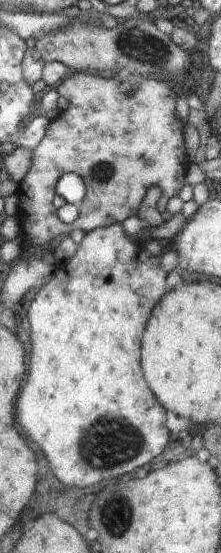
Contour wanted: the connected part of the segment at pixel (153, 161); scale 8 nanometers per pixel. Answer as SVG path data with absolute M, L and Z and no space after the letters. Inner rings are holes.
M73 72L72 76L67 79L63 79L60 85L57 87L57 92L62 97L68 100L68 108L60 113L50 121L46 133L38 146L31 151L31 166L28 173L24 176L24 179L18 183L16 194L19 197L19 210L18 219L21 221L22 235L21 237L27 238L29 243L37 251L43 251L46 249L52 249L58 242L58 240L64 236L69 236L74 229L83 229L85 232L90 232L96 228L103 228L115 223L122 223L127 217L137 216L140 203L146 195L146 191L152 185L158 185L162 193L157 203L157 210L162 214L166 209L166 204L172 197L177 196L179 191L184 187L184 175L186 175L187 169L191 168L190 161L186 155L186 149L184 148L184 136L183 136L183 123L180 121L180 117L176 114L176 92L173 89L174 84L168 83L166 80L158 81L157 79L148 78L138 74L99 74L91 72ZM66 172L76 173L80 175L84 185L86 186L86 193L82 203L79 207L79 215L72 223L64 223L62 221L52 221L52 212L54 207L52 199L56 195L55 187L58 183L58 179Z

